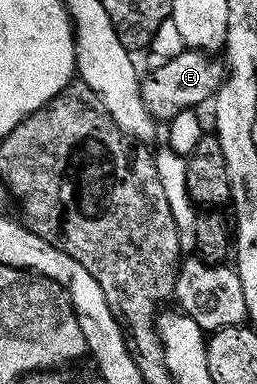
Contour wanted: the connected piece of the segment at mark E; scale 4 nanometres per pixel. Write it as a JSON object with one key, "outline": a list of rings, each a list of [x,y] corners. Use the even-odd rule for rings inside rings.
{"outline":[[[186,48],[185,51],[168,60],[162,60],[157,66],[141,77],[141,94],[147,111],[158,122],[167,123],[179,111],[193,109],[210,100],[217,88],[221,86],[223,65],[220,60],[212,61],[205,51]]]}

